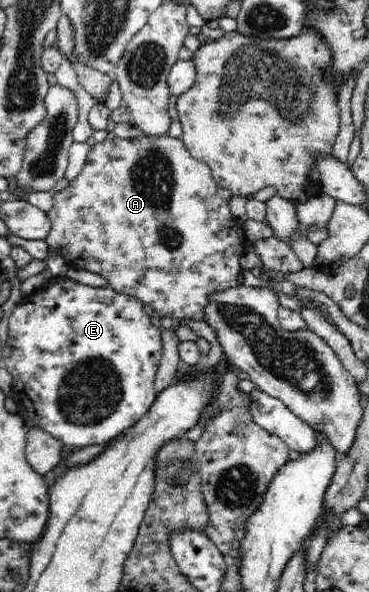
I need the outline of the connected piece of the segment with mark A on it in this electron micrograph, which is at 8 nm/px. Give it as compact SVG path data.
M143 136L137 139L126 140L118 138L97 143L87 153L87 158L81 172L69 185L59 191L53 191L53 206L47 211L51 228L46 241L52 252L64 257L70 268L85 268L90 273L102 275L111 288L118 293L134 297L144 305L150 305L154 314L165 324L176 325L182 320L206 321L206 307L208 307L211 294L218 293L233 287L240 286L238 275L242 272L240 257L244 255L249 244L245 236L242 222L233 217L229 200L218 194L218 185L214 181L212 170L202 160L190 155L182 140L168 136Z

